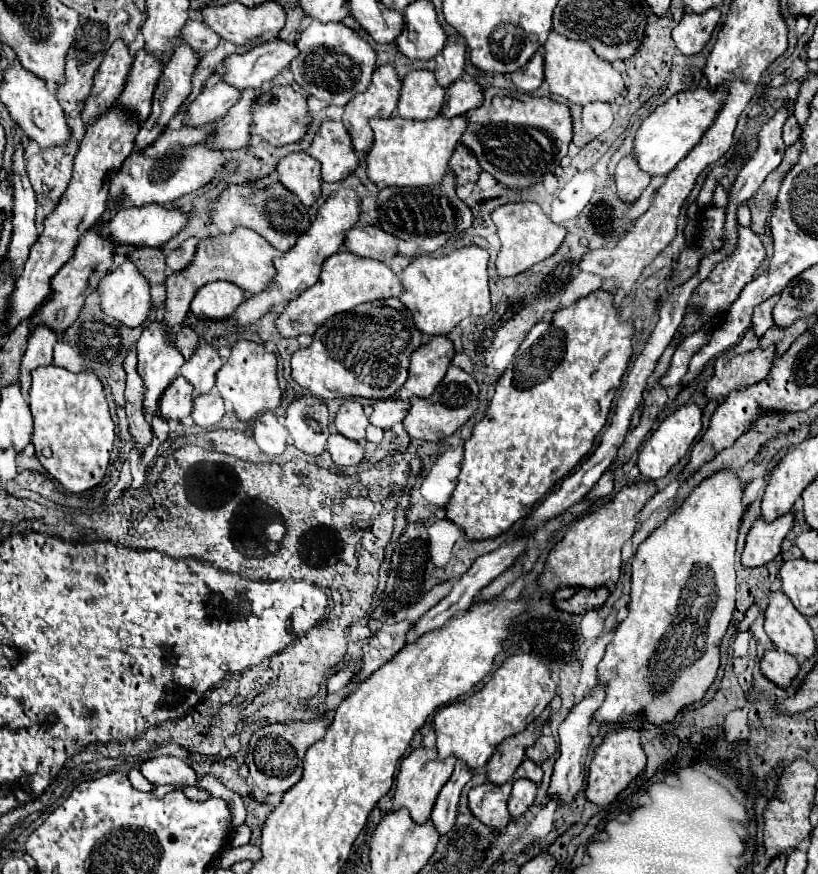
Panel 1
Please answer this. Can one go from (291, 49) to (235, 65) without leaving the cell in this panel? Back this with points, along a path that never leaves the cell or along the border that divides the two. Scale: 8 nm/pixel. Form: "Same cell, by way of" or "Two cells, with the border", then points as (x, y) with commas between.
Same cell, by way of (257, 52)

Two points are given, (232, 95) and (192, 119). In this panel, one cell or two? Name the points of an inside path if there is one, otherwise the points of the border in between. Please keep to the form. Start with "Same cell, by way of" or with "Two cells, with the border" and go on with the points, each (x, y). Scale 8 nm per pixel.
Same cell, by way of (230, 95)

